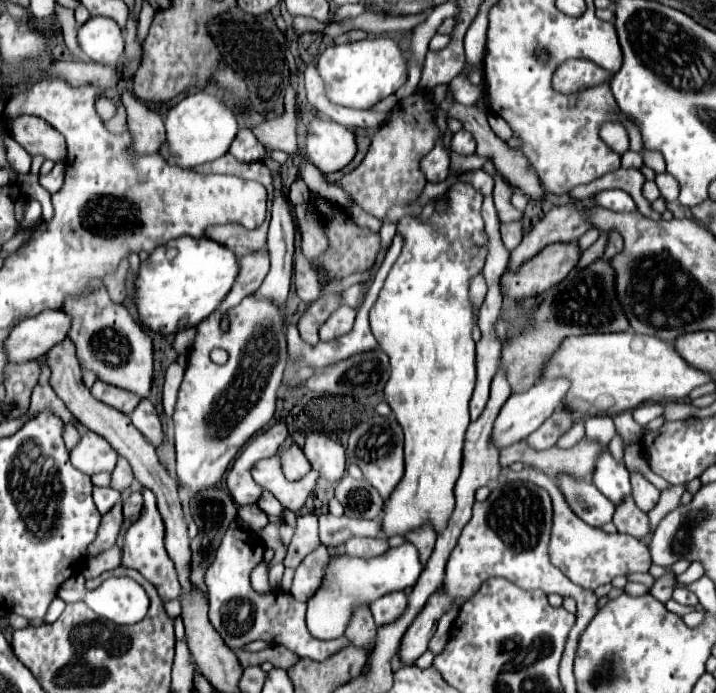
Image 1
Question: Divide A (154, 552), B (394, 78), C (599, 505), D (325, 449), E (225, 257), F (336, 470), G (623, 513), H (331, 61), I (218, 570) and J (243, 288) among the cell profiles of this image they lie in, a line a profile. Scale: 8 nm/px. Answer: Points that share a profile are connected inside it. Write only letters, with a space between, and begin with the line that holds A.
A
B H
C
D F
E
G
I
J

